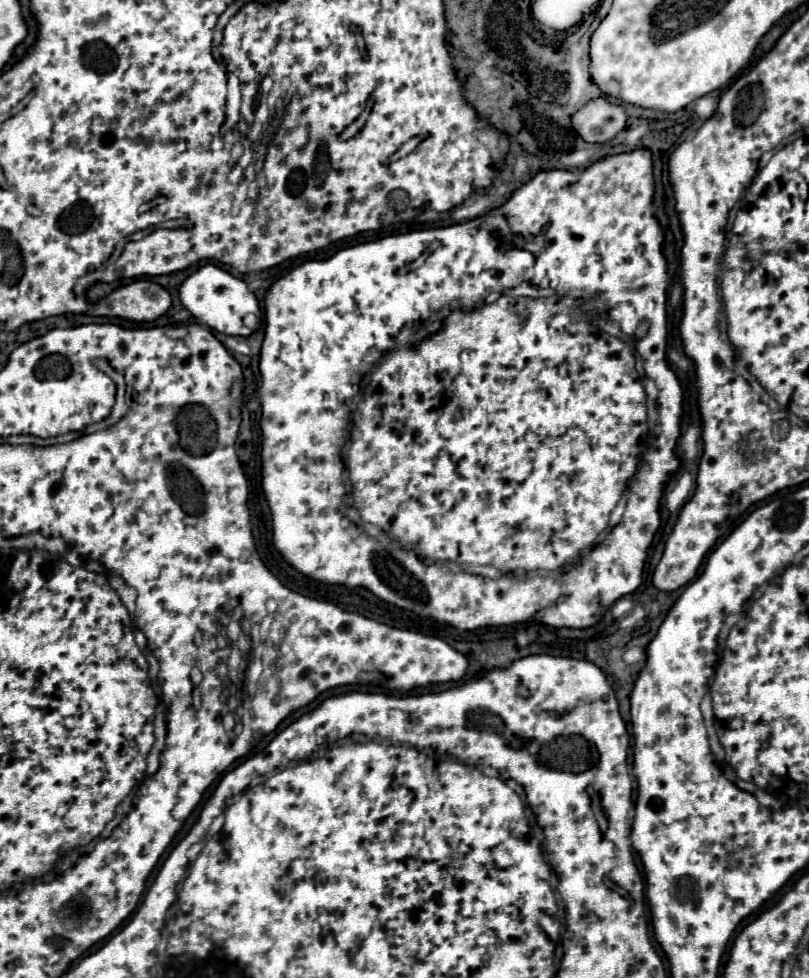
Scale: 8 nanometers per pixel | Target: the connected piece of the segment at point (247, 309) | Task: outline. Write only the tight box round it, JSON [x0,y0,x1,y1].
[179,263,259,337]

